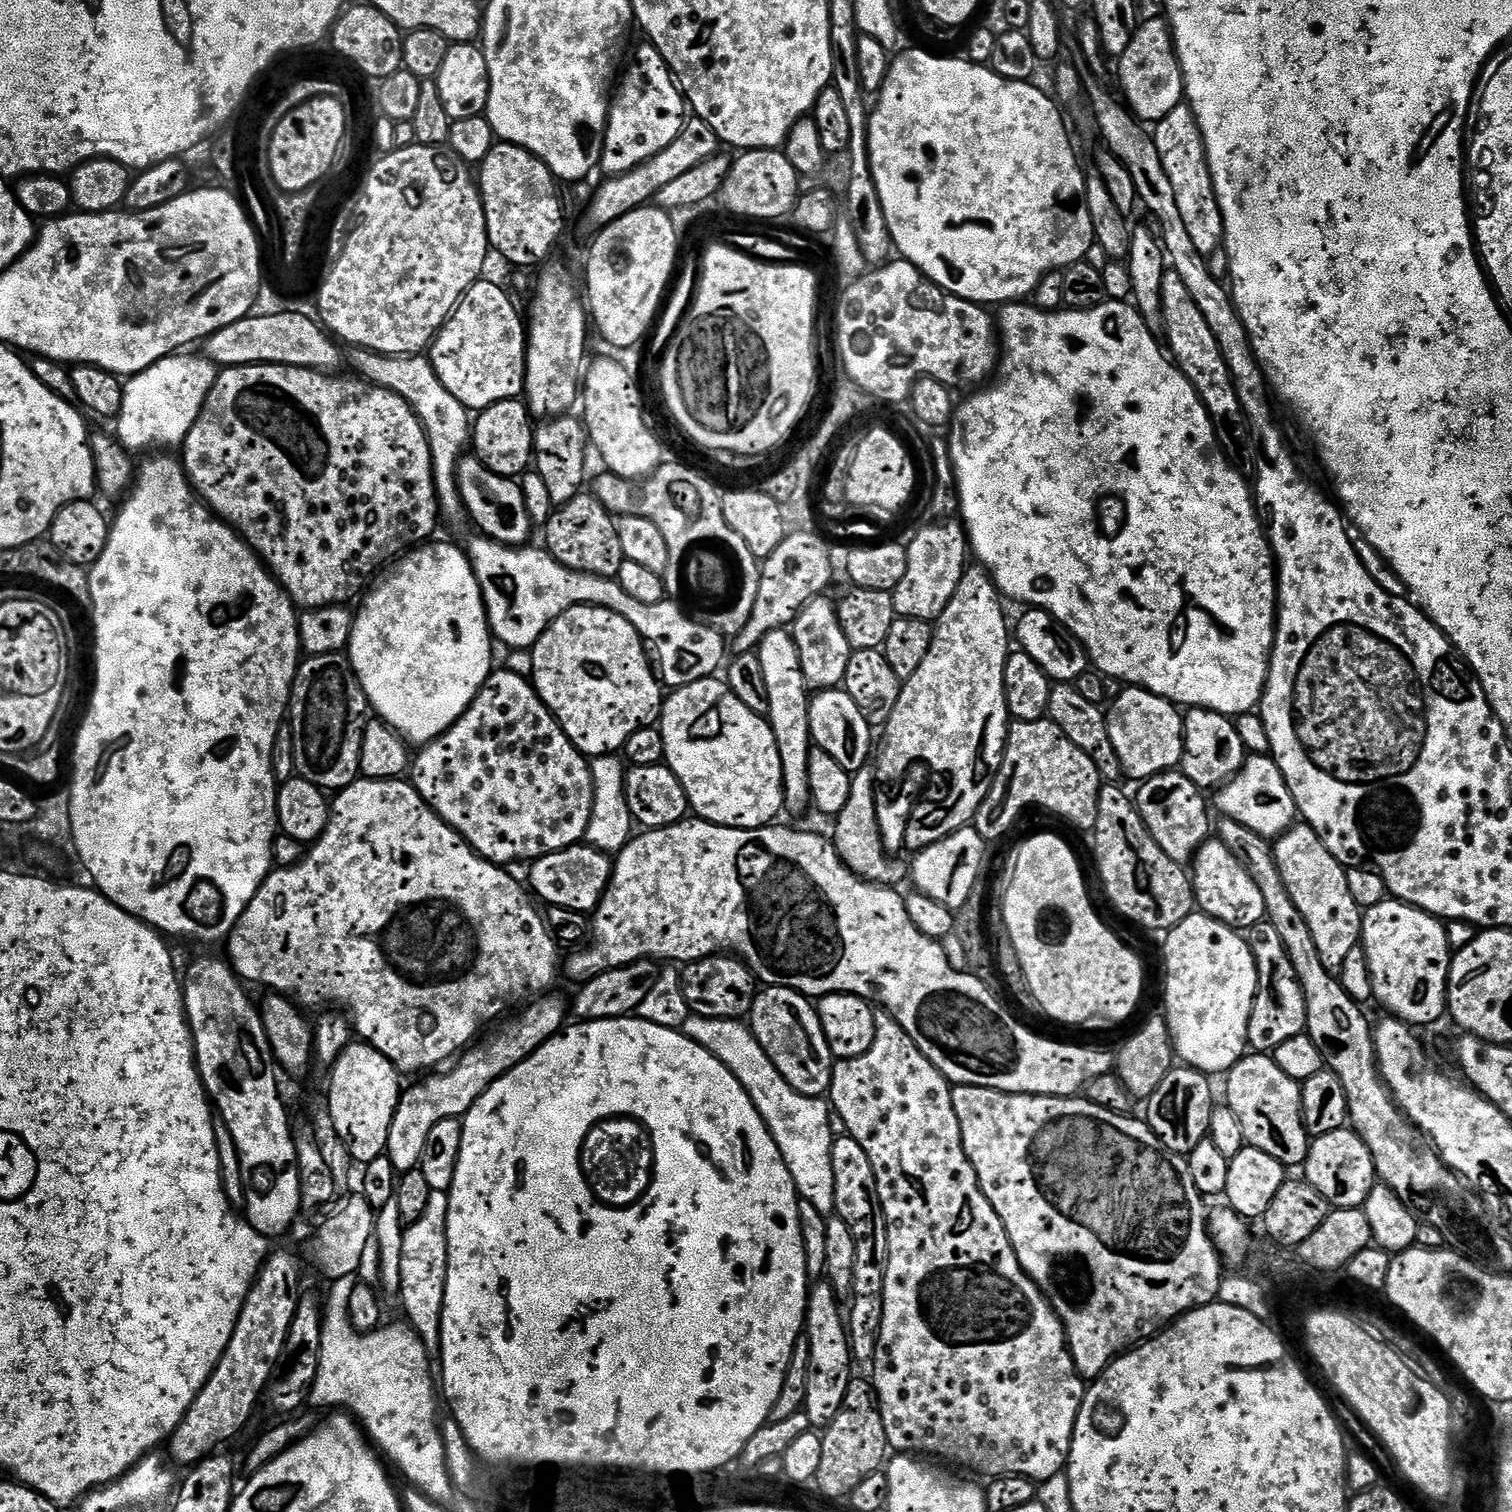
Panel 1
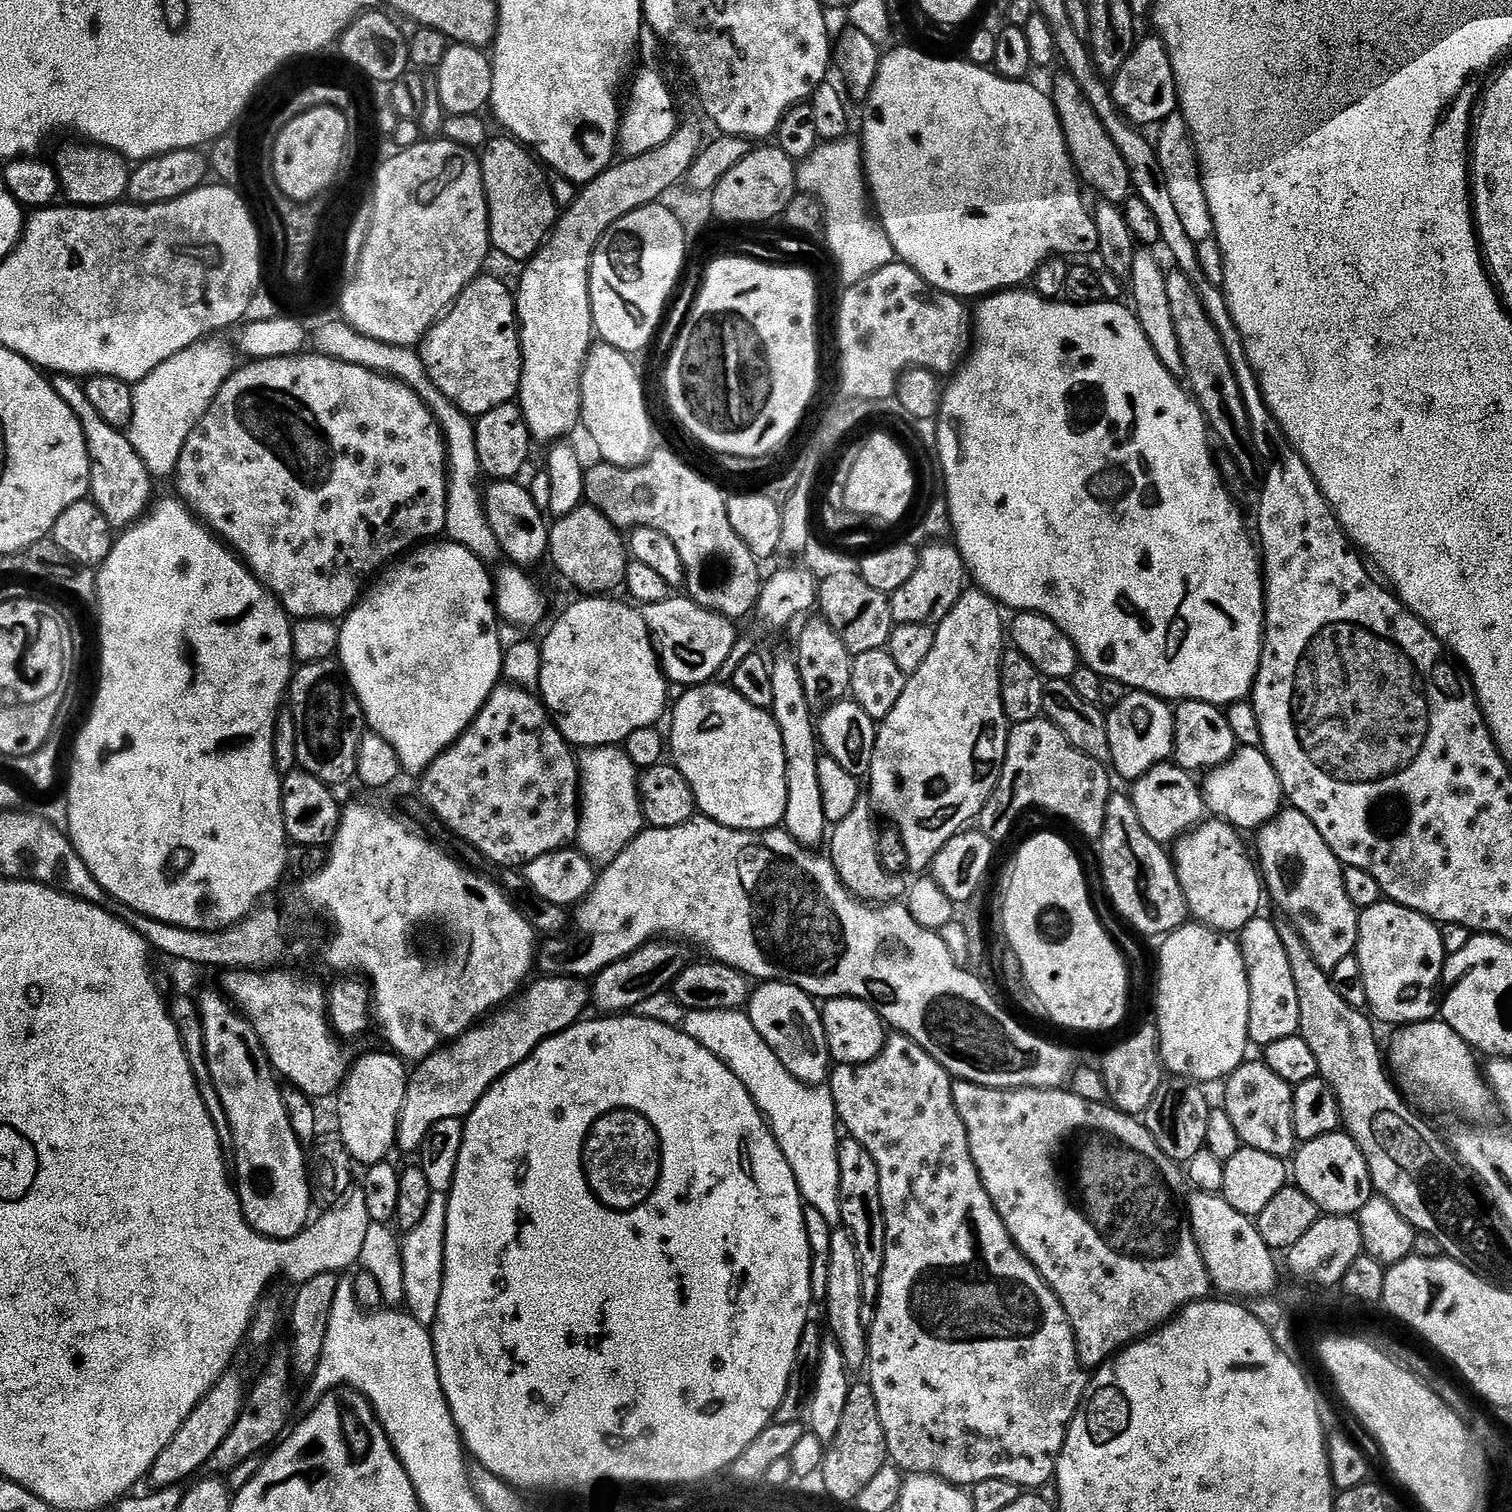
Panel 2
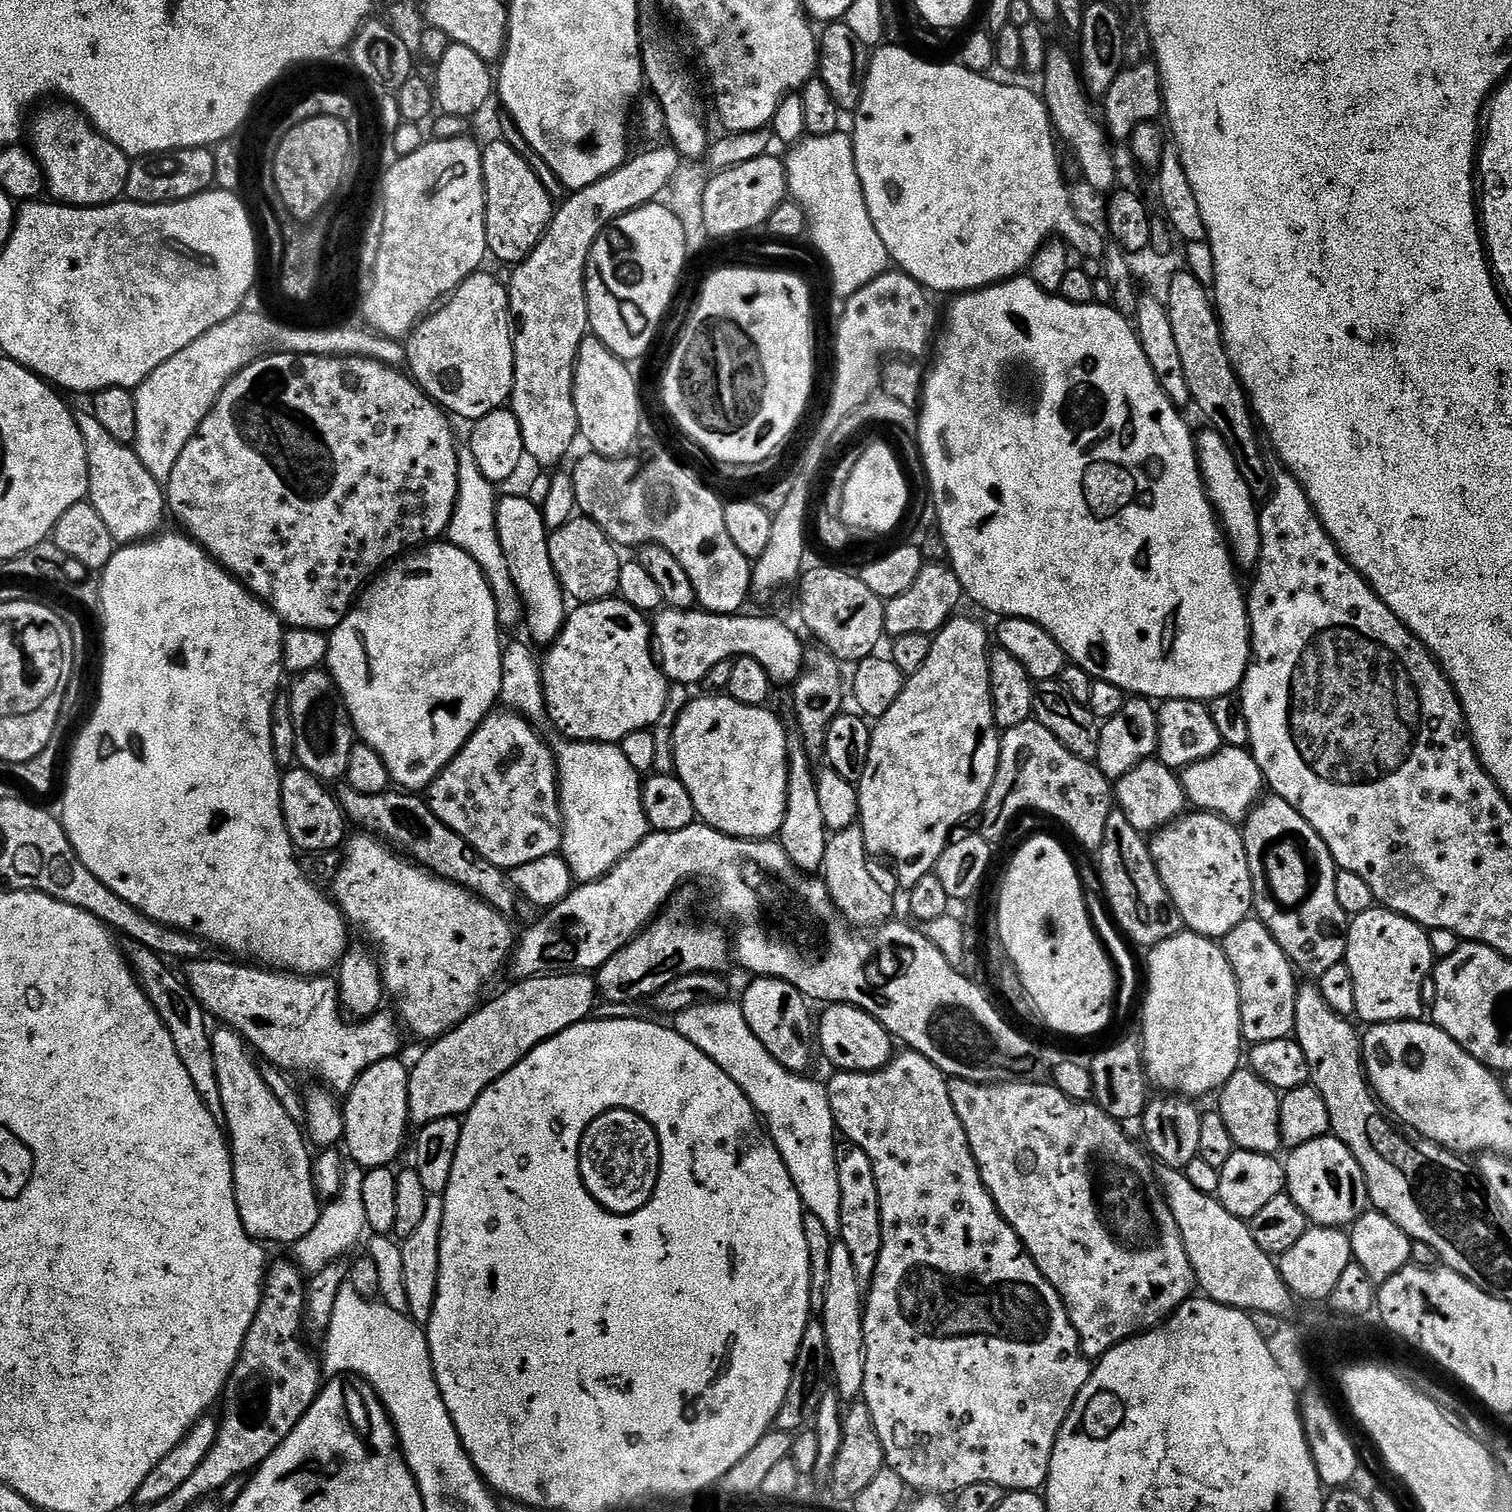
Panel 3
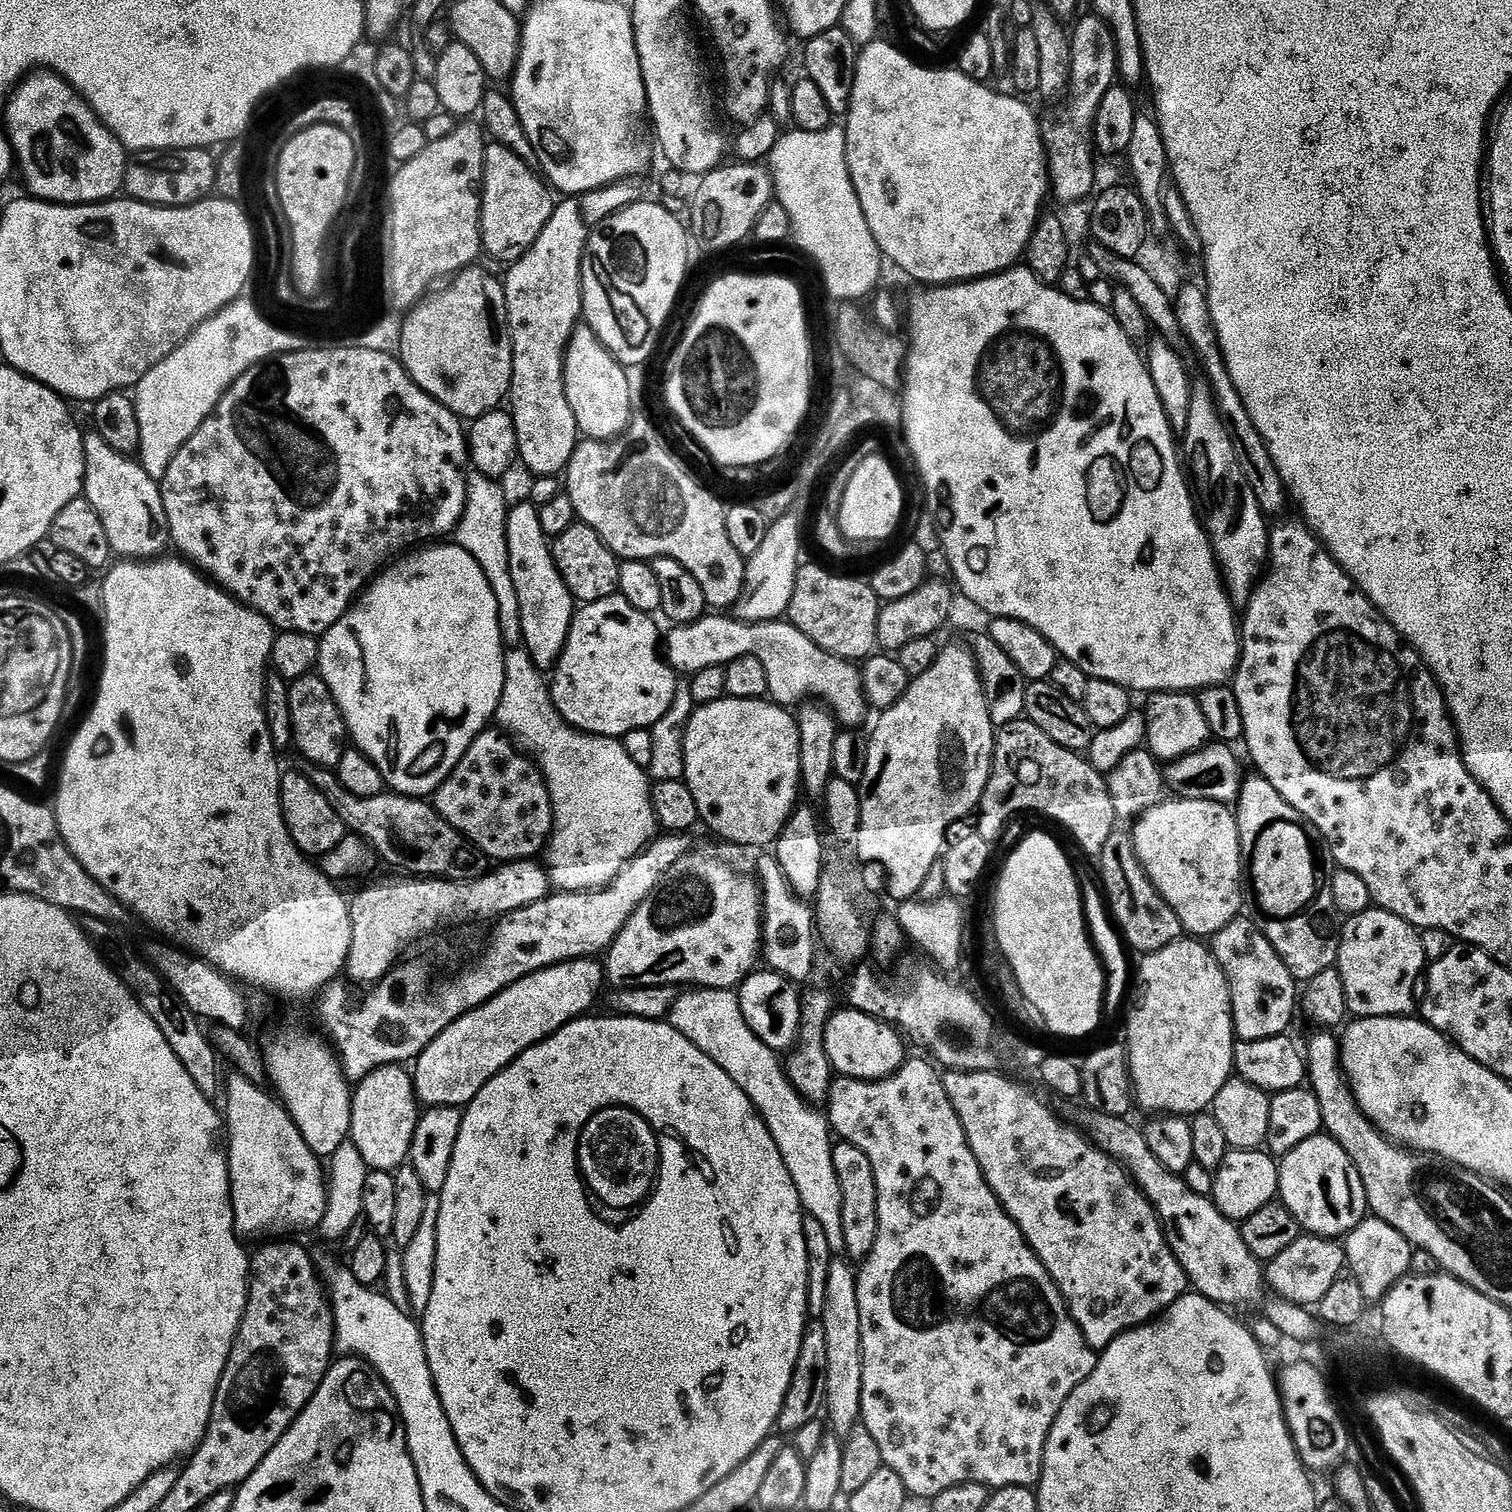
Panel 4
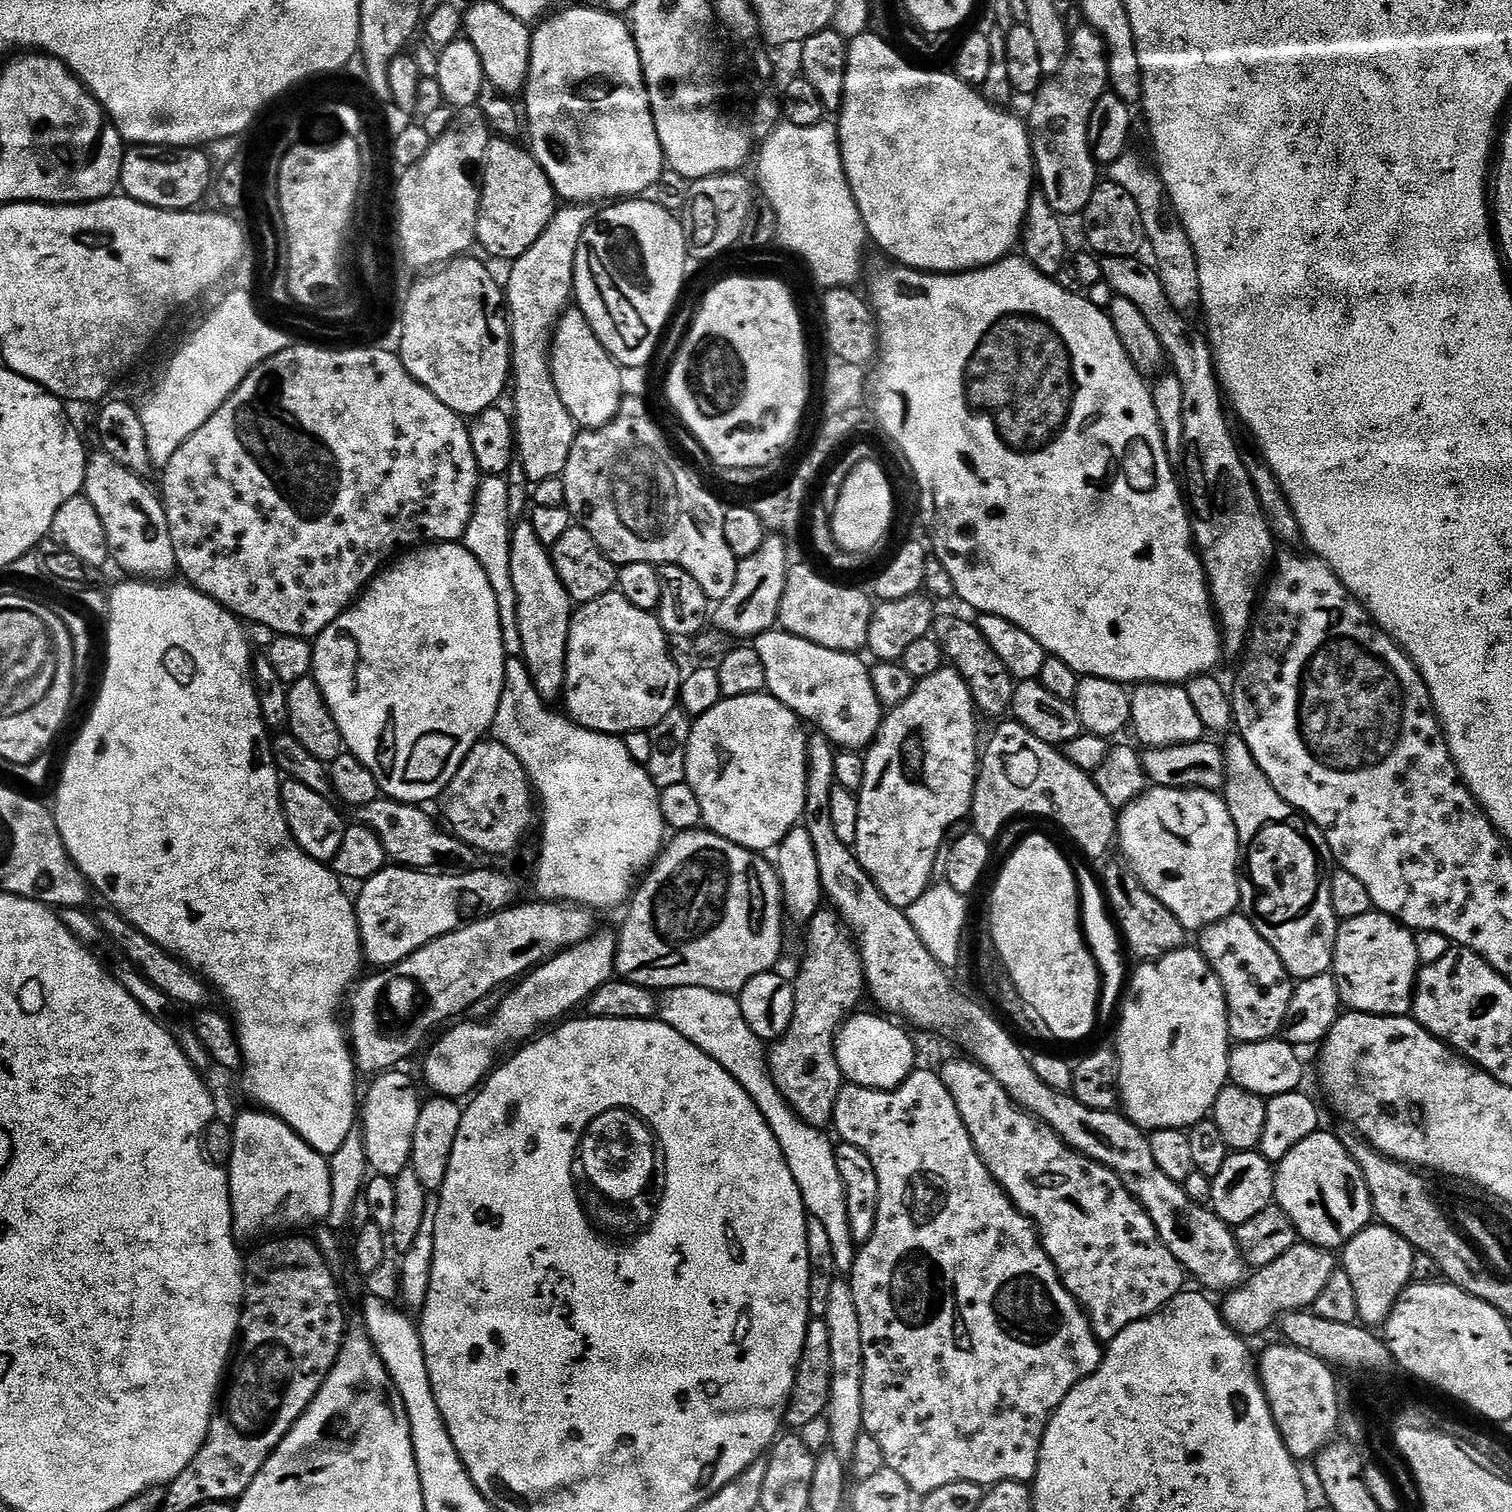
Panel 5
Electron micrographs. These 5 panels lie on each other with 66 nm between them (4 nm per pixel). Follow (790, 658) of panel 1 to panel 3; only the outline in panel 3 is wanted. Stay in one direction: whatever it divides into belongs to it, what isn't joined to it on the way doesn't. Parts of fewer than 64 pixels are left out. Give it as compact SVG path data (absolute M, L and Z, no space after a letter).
M799 735L788 737L788 785L786 786L786 814L782 818L782 826L778 839L782 850L794 862L796 868L803 872L816 874L823 869L826 858L826 846L830 835L826 822L822 822L822 809L818 803L818 786L816 772L812 768L808 752Z

